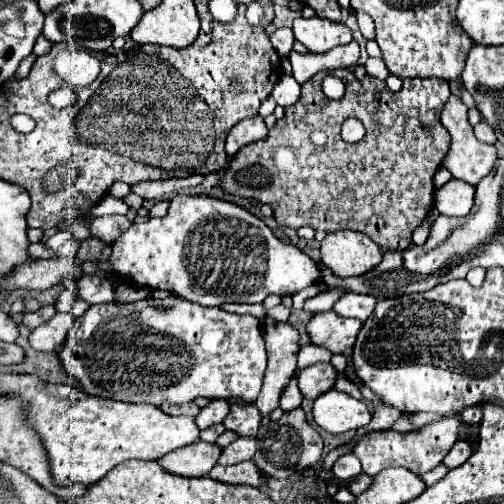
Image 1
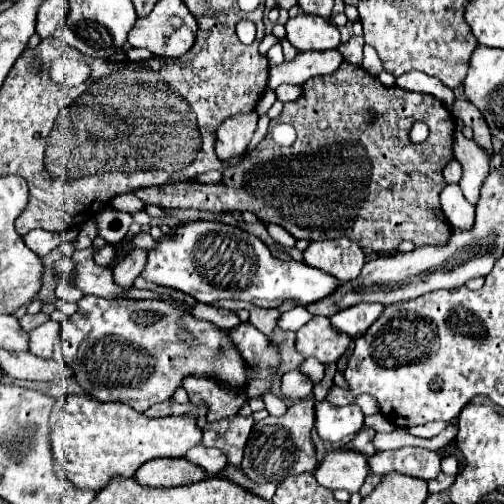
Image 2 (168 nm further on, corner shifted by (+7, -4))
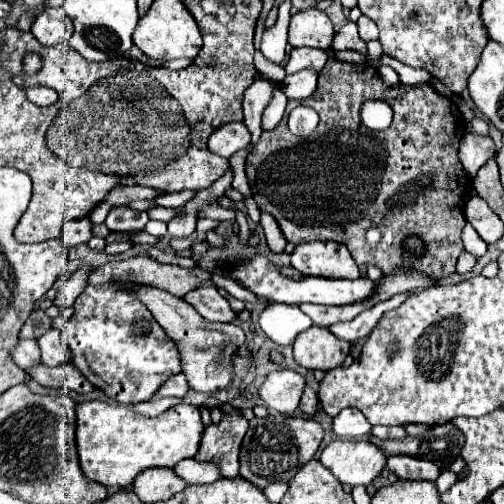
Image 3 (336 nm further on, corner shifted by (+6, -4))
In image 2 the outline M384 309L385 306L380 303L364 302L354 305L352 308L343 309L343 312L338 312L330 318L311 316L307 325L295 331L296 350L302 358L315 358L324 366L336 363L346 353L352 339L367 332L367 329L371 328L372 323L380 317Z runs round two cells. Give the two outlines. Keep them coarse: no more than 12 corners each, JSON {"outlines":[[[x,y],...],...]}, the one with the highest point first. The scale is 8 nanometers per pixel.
{"outlines":[[[364,302],[330,316],[333,328],[353,338],[367,332],[385,309]],[[311,316],[295,331],[302,358],[332,364],[353,337]]]}

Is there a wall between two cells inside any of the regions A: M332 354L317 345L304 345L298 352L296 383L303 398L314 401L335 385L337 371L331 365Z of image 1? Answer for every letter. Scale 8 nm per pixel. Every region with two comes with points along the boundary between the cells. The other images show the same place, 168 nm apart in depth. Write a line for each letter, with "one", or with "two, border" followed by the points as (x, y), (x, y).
A: two, border (329, 362), (317, 362), (298, 370)

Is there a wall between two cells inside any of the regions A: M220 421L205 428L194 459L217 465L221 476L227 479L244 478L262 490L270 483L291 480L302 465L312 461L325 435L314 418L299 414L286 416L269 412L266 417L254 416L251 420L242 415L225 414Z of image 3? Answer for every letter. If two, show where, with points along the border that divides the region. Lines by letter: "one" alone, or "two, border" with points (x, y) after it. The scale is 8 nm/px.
A: two, border (248, 420), (247, 430), (242, 437), (238, 452), (239, 476)

